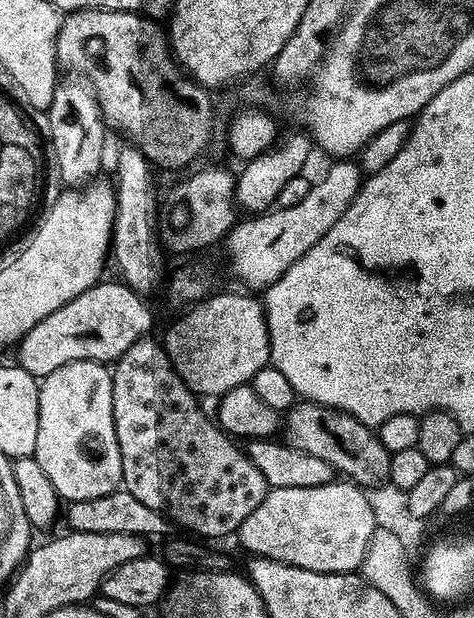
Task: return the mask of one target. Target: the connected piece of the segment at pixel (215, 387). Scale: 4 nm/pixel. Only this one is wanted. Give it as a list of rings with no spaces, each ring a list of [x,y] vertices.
[[[228,291],[225,295],[213,293],[199,303],[189,306],[188,311],[168,331],[166,350],[172,368],[180,374],[180,380],[186,384],[197,396],[225,395],[230,389],[251,384],[254,373],[258,369],[269,366],[272,354],[270,353],[270,337],[268,336],[268,316],[264,314],[264,305],[255,294],[235,295]]]

